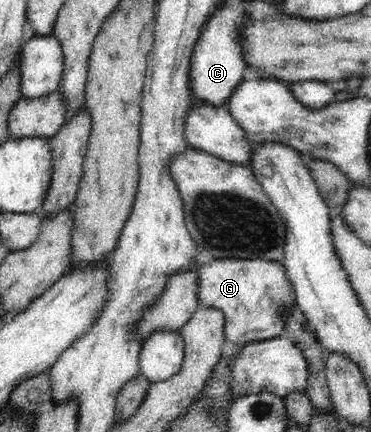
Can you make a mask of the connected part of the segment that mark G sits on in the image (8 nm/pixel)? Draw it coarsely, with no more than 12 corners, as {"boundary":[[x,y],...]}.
{"boundary":[[213,259],[196,303],[225,341],[284,334],[296,295],[282,260]]}

